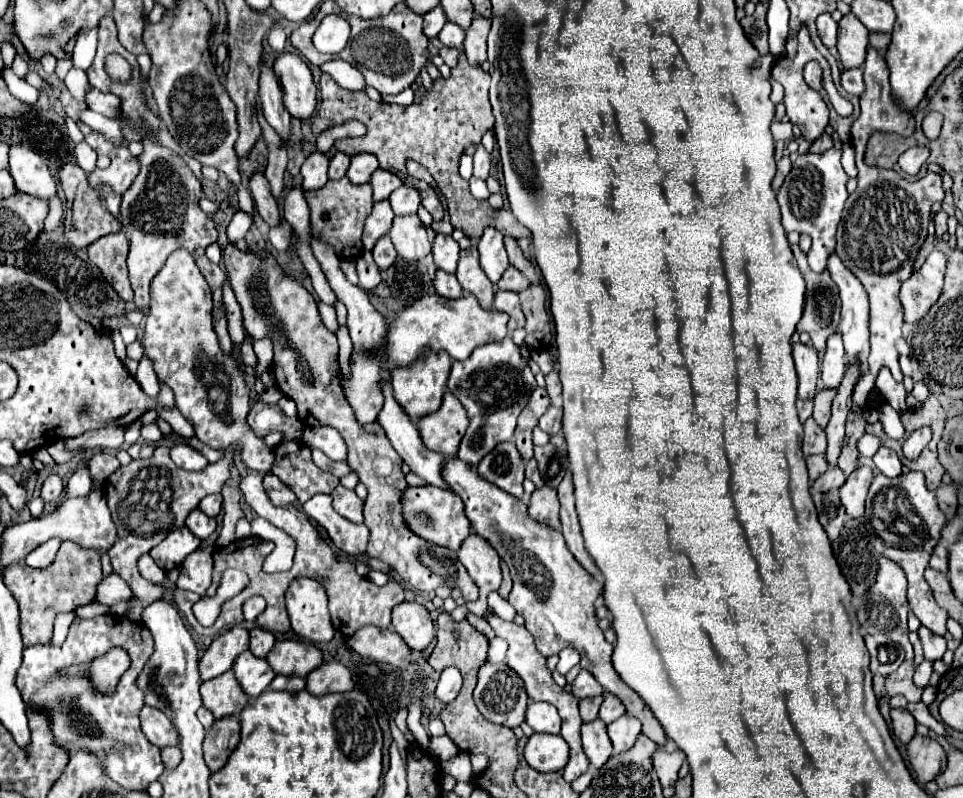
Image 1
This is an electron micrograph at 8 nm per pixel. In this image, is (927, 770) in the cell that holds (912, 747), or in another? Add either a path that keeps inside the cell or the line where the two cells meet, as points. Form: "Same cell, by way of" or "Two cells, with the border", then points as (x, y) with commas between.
Same cell, by way of (920, 755)

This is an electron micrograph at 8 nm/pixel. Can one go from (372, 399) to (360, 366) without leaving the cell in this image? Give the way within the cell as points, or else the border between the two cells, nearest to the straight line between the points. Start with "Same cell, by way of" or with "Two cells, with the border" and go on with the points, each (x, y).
Same cell, by way of (368, 381)

